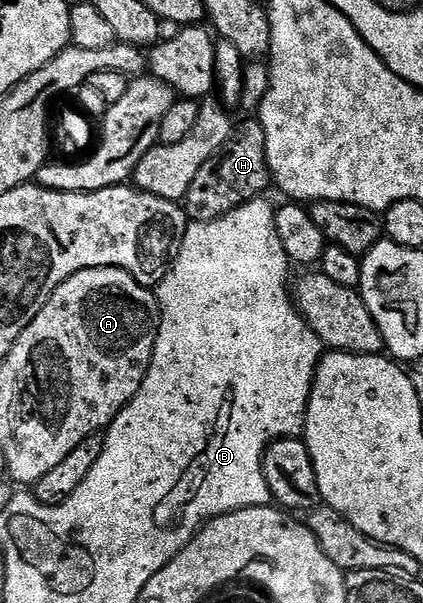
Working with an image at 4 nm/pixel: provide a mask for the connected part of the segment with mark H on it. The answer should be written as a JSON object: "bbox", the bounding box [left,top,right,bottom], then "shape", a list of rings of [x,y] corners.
{"bbox":[182,118,272,224],"shape":[[[248,118],[245,124],[235,125],[232,139],[224,143],[218,154],[206,158],[202,170],[198,170],[194,182],[190,182],[190,190],[182,201],[184,215],[197,224],[209,224],[243,204],[263,197],[268,184],[270,188],[272,183],[272,172],[266,162],[266,134],[259,119]]]}

